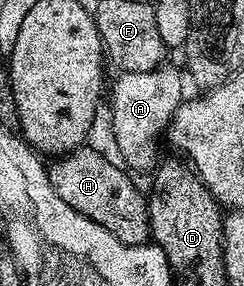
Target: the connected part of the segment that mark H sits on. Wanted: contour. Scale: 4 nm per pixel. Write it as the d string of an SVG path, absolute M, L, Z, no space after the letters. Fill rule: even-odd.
M85 144L79 150L57 157L53 161L56 163L48 166L50 184L74 212L82 212L82 216L94 220L94 224L102 224L102 228L106 228L110 236L118 236L122 244L145 245L152 237L147 197L140 195L139 188L115 161L112 163L106 155L90 147Z

